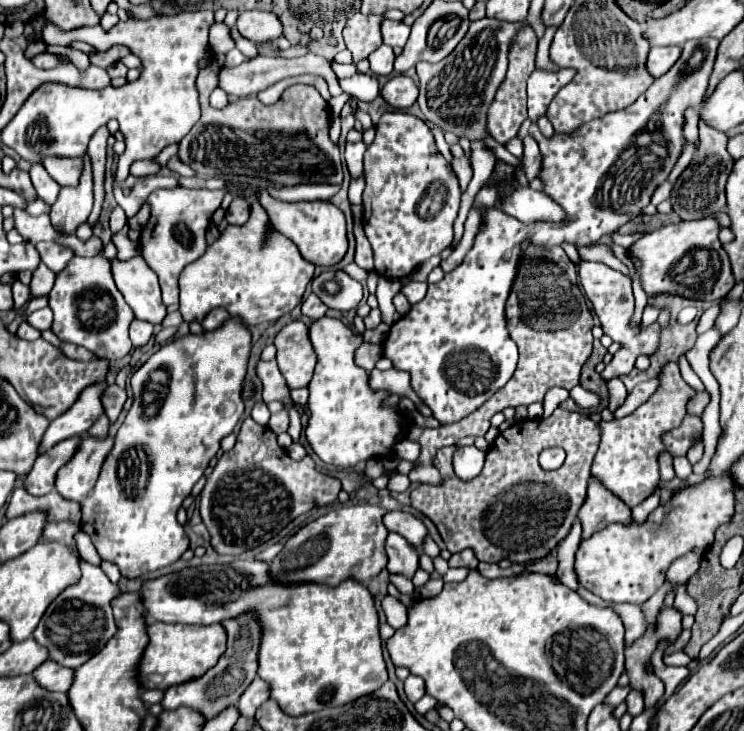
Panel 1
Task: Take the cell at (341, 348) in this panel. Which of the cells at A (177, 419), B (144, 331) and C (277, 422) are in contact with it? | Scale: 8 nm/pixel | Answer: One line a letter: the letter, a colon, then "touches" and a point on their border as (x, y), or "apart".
A: apart
B: apart
C: apart

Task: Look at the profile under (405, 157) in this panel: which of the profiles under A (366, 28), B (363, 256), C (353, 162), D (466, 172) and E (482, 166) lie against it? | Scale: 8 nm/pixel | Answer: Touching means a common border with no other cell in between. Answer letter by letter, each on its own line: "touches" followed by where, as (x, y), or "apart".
A: apart
B: touches (370, 245)
C: touches (363, 159)
D: touches (456, 177)
E: touches (456, 218)

